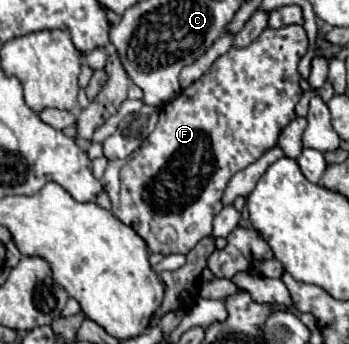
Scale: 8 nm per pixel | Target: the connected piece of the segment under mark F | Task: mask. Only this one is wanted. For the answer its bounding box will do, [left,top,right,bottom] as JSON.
[103,25,307,255]

